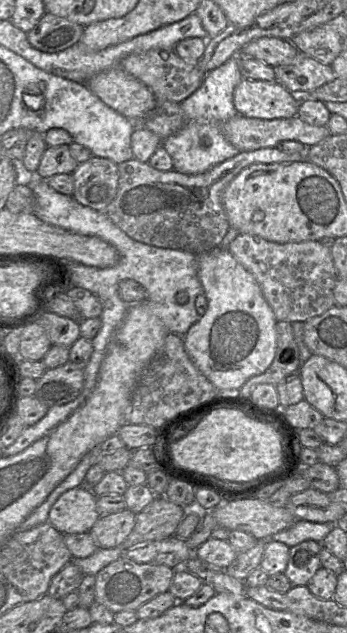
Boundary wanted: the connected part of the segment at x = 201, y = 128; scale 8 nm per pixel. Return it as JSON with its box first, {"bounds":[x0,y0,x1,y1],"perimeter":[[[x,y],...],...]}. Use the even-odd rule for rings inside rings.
{"bounds":[162,56,242,175],"perimeter":[[[233,56],[221,66],[207,73],[201,86],[180,102],[185,116],[185,124],[178,132],[162,142],[162,146],[172,158],[173,170],[188,175],[201,174],[240,152],[227,141],[221,127],[224,122],[238,114],[234,107],[233,94],[242,79],[239,57]],[[203,137],[210,140],[208,147],[201,145],[201,138]]]}

